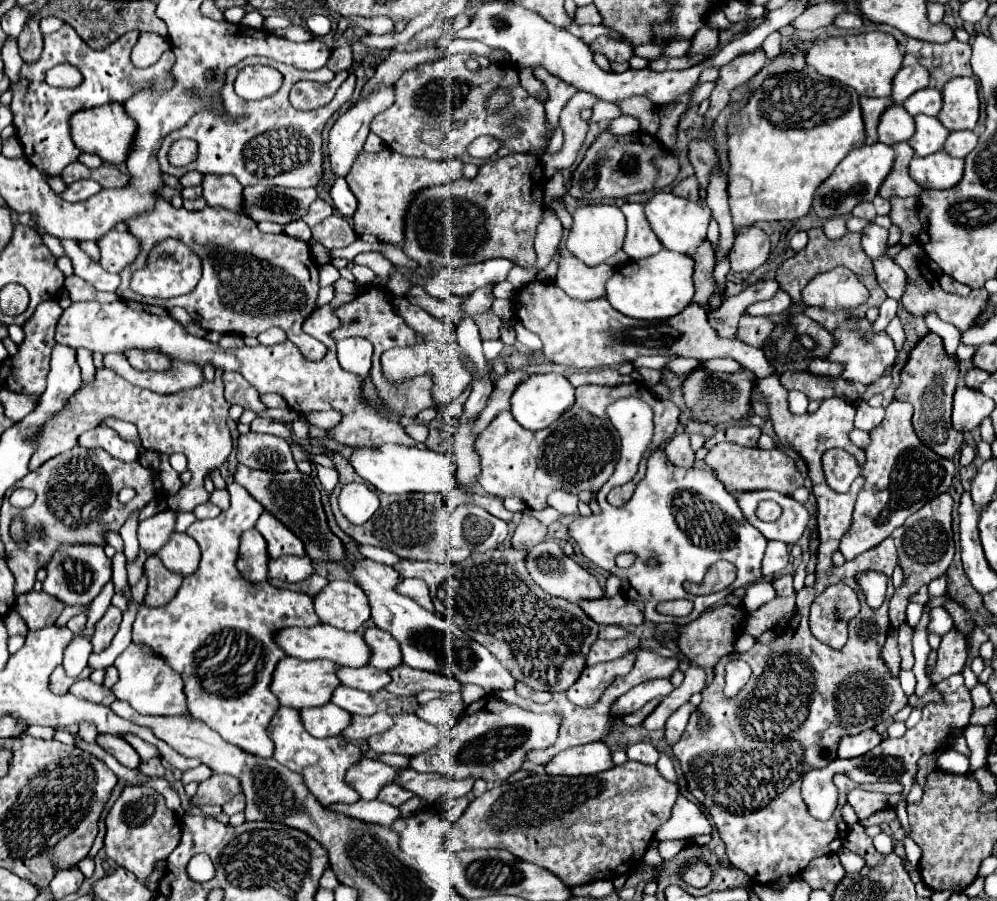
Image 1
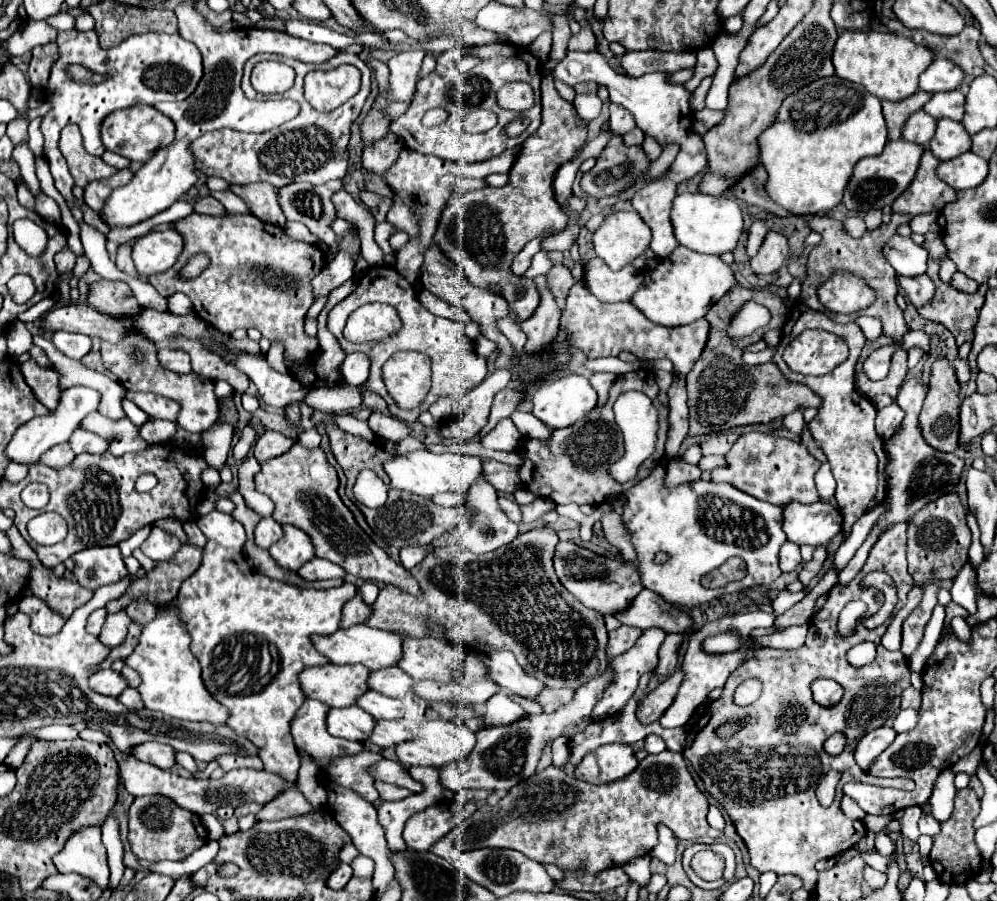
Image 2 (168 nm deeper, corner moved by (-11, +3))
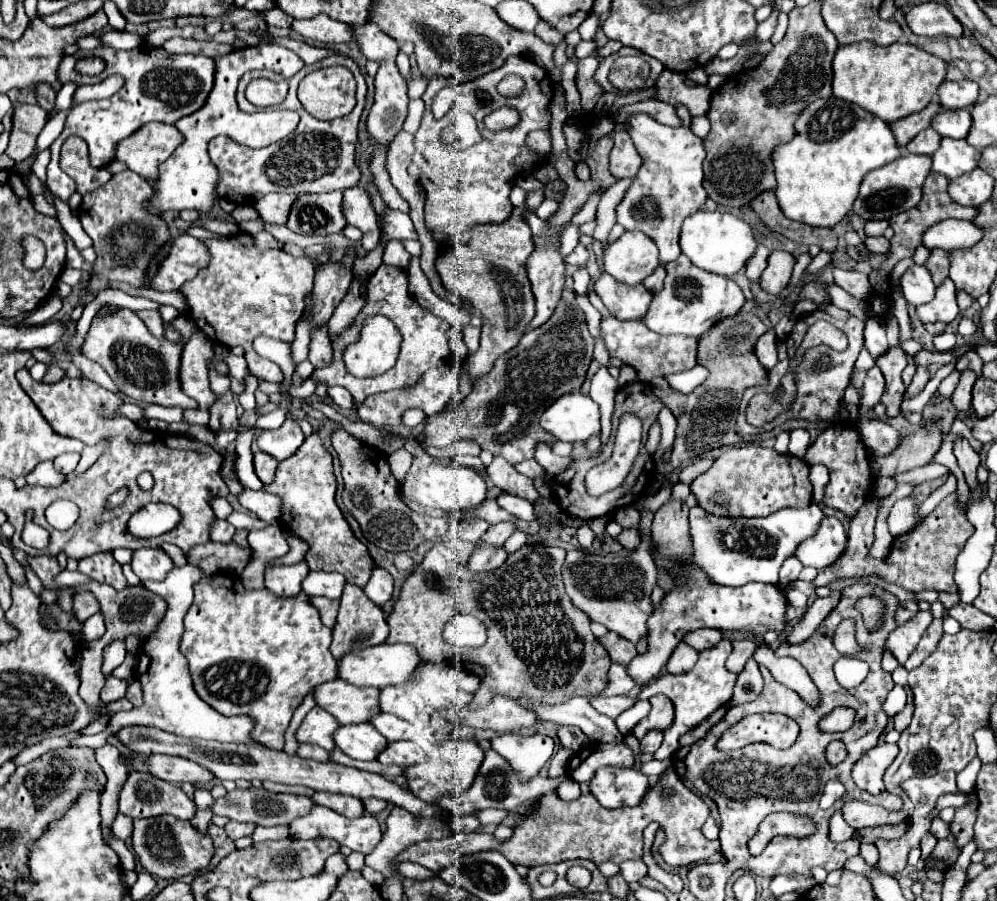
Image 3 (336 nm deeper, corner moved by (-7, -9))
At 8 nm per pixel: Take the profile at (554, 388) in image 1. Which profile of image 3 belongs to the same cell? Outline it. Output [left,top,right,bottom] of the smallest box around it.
[541,392,601,442]

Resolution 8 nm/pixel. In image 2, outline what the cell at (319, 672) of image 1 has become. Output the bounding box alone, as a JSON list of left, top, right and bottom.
[299,662,369,708]

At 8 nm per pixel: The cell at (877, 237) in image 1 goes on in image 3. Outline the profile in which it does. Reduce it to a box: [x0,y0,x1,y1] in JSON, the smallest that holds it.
[901,266,935,306]

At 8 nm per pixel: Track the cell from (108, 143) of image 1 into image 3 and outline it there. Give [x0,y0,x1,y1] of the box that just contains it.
[115,124,183,180]

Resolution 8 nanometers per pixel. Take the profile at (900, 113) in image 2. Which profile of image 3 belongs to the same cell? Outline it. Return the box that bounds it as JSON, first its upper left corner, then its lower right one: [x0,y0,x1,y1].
[889,102,943,152]

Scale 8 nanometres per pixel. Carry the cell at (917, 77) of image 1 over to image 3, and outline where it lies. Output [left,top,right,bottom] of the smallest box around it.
[939,80,979,110]

